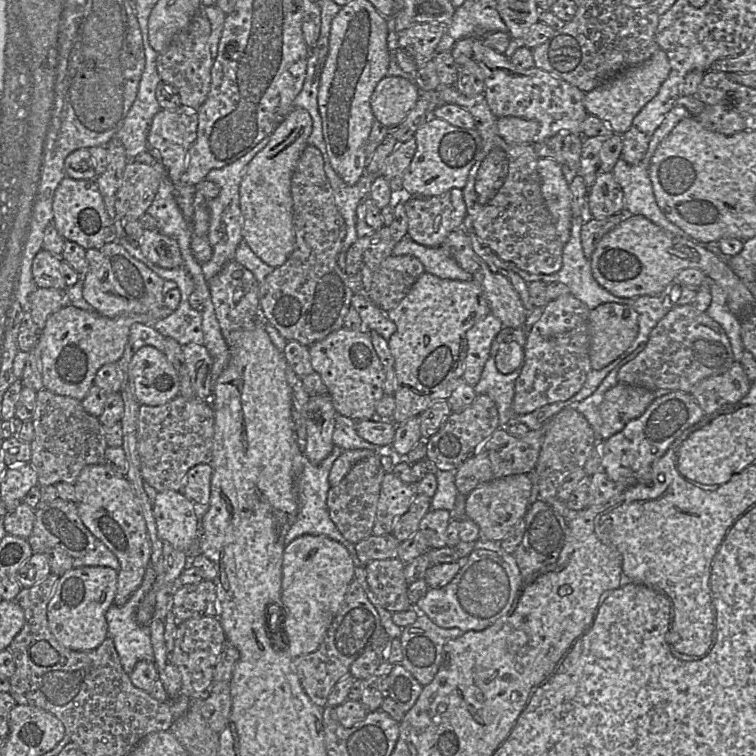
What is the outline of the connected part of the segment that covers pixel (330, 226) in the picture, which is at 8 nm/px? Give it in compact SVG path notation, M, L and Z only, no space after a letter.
M307 145L299 158L291 179L291 195L295 247L288 260L275 268L260 283L259 305L263 320L274 326L285 340L310 346L343 327L353 295L344 272L337 264L337 257L346 235L346 224L335 204L333 190L324 170L322 154L313 145Z

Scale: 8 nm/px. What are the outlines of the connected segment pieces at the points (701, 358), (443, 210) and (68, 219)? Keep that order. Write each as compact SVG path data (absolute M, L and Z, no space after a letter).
M692 304L674 306L652 329L645 349L624 364L618 382L651 391L669 389L691 393L703 379L724 374L734 364L733 350L724 329Z
M458 188L432 197L406 195L403 203L408 221L407 236L414 242L430 248L440 247L452 231L463 226L466 216L469 219L463 190Z
M63 178L55 191L52 209L53 225L65 241L89 250L116 240L116 221L107 213L95 179Z

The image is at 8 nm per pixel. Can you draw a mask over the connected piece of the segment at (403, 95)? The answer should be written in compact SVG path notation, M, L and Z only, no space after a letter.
M385 76L370 98L375 120L388 129L399 125L420 98L414 81L399 76Z

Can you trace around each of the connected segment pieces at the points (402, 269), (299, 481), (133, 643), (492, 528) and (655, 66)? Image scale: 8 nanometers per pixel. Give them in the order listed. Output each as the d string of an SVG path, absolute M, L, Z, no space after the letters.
M391 255L375 271L367 298L388 312L401 302L424 272L423 264L416 257Z
M334 446L330 454L318 465L313 465L304 455L303 468L296 479L296 491L298 498L298 512L295 521L291 525L289 531L285 536L285 544L289 544L295 538L310 534L310 535L324 535L327 536L340 544L342 544L349 552L353 564L355 567L365 566L357 557L355 550L355 544L346 540L343 535L339 532L336 525L333 523L329 516L327 507L327 496L328 491L331 488L328 477L335 460L340 456L344 449L339 446Z
M149 563L141 585L127 602L121 606L113 604L106 612L108 637L113 640L122 667L127 674L133 671L139 661L154 661L150 627L137 622L136 612L139 603L151 589L156 575Z
M515 474L484 483L473 489L466 497L465 517L475 522L480 529L480 537L501 542L508 532L526 515L529 508L532 481L528 474Z
M658 49L645 62L620 71L600 86L585 93L586 110L588 114L603 120L615 133L622 135L630 128L637 113L657 94L669 72L668 57L663 50Z

